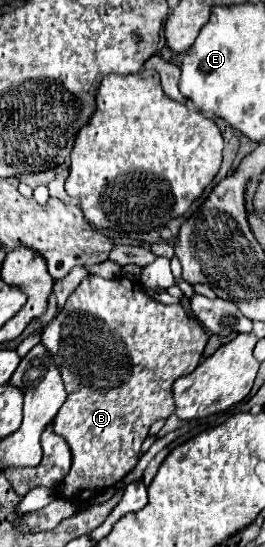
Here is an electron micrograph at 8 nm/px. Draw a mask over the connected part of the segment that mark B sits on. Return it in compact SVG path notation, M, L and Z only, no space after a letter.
M90 275L86 281L82 281L82 285L68 297L64 309L54 317L54 321L44 329L42 333L42 345L50 351L52 359L54 359L54 365L58 367L60 375L62 375L62 381L64 381L64 387L66 387L66 401L64 405L60 407L58 415L54 417L52 421L52 431L62 435L70 449L72 449L72 469L70 473L66 475L64 483L60 485L60 495L66 497L68 501L72 503L80 503L80 501L88 501L88 497L92 497L96 491L100 489L106 489L106 487L112 487L116 485L122 477L126 477L126 473L130 473L136 463L138 463L138 453L140 453L140 445L142 441L148 437L148 429L152 427L152 423L156 423L158 419L168 419L172 413L174 413L174 399L172 399L172 385L178 377L182 375L188 375L190 371L196 369L196 365L200 363L200 357L202 357L202 351L206 347L206 341L208 341L208 335L204 333L202 325L198 325L198 321L194 321L194 317L188 317L188 313L184 311L182 305L162 305L162 303L156 303L154 299L150 299L138 283L132 283L130 279L126 277L120 277L120 279L102 279L98 275Z

